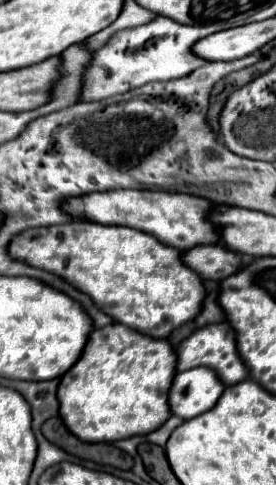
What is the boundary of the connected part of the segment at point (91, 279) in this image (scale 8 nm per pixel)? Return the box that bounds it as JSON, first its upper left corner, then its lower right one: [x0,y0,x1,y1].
[61,222,205,338]

